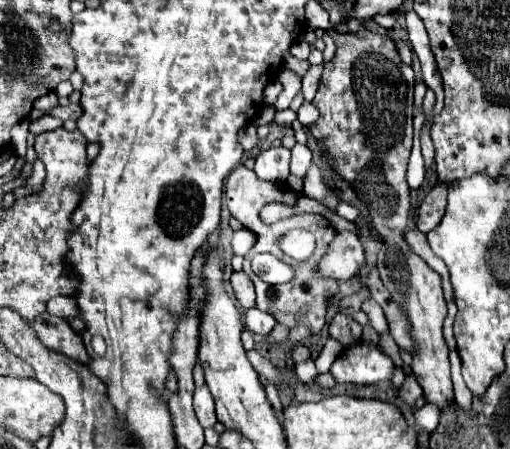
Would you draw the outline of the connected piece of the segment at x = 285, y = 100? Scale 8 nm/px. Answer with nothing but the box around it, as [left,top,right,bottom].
[274,68,302,110]

